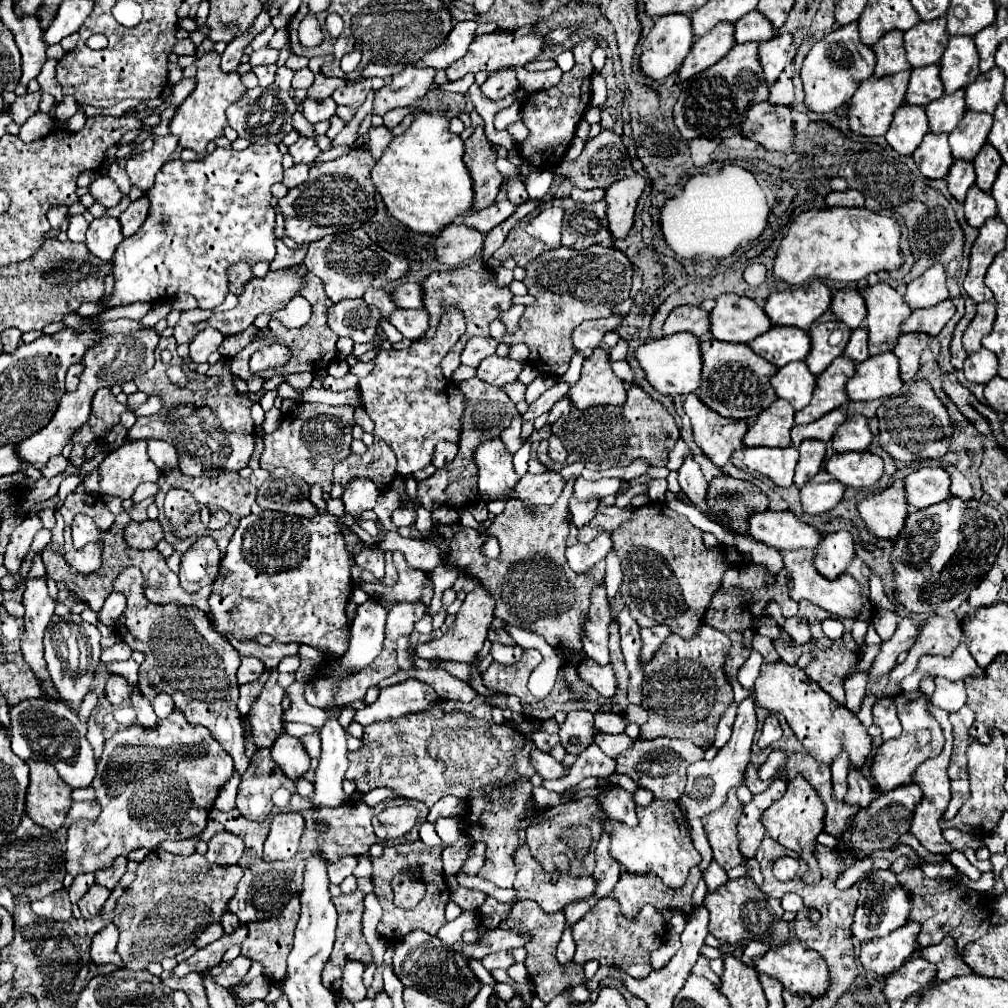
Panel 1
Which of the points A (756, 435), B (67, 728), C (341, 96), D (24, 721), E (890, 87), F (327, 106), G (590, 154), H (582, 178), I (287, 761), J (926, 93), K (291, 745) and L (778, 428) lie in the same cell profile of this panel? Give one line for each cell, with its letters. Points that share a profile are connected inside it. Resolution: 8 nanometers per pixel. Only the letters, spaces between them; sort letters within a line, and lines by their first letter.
A L
B D
C
E
F
G H
I K
J

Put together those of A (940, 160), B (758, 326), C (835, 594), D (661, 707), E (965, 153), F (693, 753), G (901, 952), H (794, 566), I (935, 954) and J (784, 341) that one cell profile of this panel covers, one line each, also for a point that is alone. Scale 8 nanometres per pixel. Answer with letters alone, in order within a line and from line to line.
A
B
C H
D
E
F
G
I
J

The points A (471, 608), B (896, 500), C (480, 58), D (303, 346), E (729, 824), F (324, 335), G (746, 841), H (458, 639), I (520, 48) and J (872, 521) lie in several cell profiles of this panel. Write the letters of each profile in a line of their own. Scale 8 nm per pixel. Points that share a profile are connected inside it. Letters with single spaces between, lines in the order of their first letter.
A H
B J
C I
D F
E
G

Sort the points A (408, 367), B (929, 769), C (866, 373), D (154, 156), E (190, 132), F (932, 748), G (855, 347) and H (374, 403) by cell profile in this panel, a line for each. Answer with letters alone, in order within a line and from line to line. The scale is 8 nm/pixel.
A H
B
C
D
E
F
G

